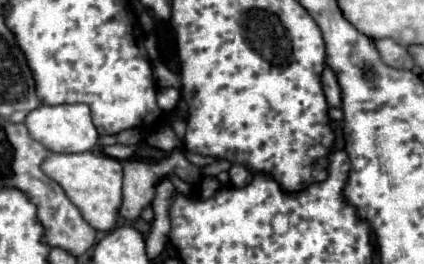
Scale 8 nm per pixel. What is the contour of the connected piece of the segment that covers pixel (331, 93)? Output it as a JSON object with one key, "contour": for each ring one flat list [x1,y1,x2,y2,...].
{"contour":[[324,68,322,88,324,88,324,94,326,94,326,102,330,106,334,106,334,108,342,106,342,90,340,90,340,84,338,84,336,74,330,68]]}

